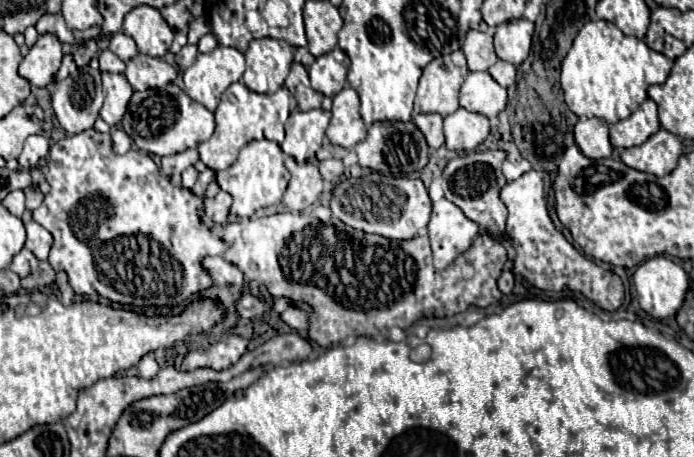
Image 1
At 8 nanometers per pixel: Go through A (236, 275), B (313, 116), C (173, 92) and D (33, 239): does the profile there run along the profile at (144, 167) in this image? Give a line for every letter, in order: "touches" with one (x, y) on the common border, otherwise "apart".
A: touches (205, 269)
B: apart
C: touches (143, 150)
D: touches (49, 232)

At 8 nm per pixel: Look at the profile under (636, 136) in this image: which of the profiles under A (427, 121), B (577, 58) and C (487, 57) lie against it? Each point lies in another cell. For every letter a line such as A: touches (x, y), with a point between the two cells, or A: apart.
A: apart
B: touches (630, 114)
C: apart

